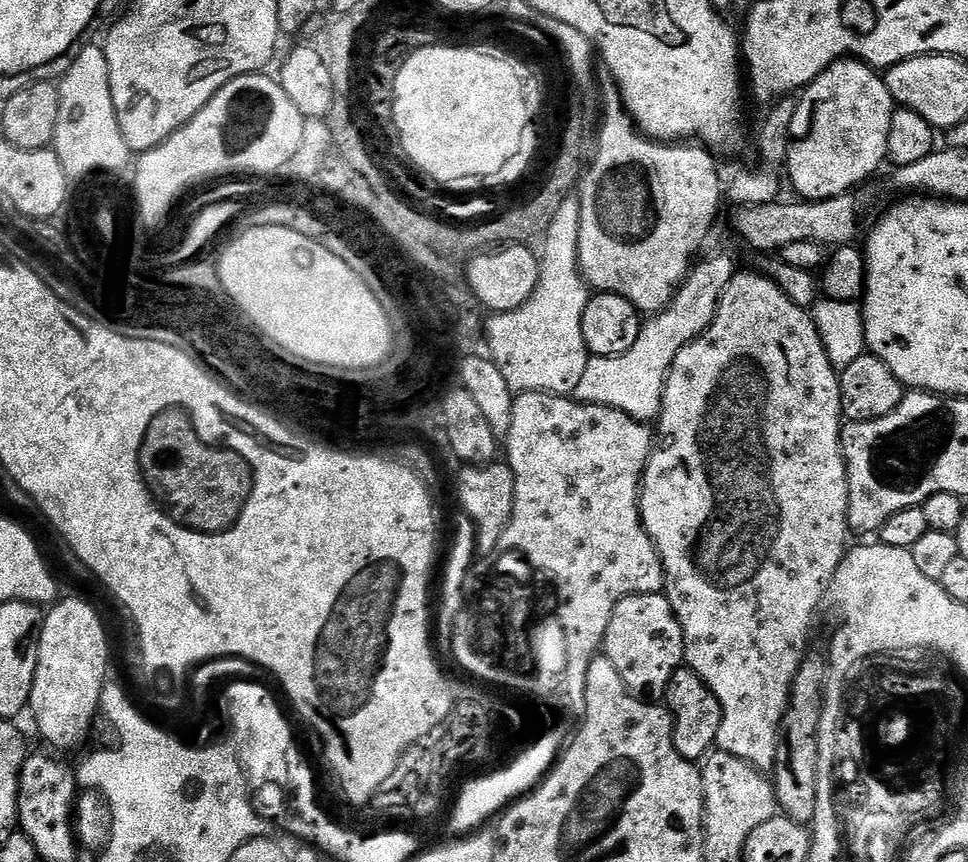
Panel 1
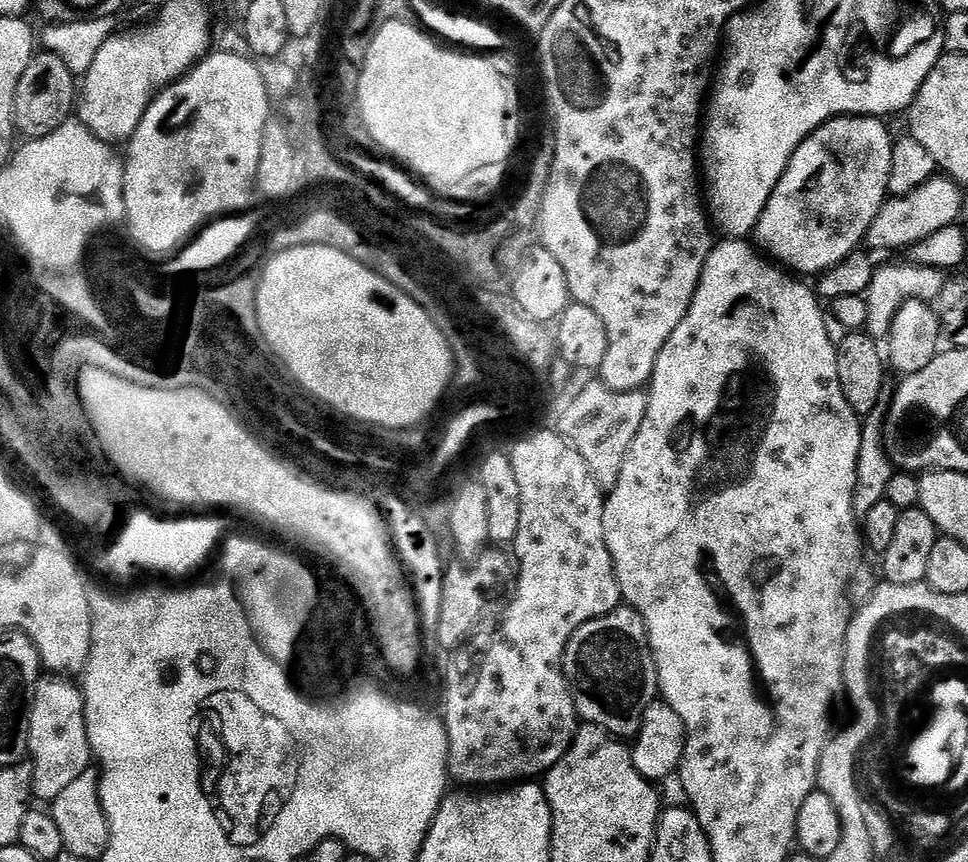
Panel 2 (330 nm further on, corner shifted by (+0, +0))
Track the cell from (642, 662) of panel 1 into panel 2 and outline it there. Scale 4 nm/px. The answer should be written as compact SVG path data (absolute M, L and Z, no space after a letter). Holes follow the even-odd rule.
M621 606L602 618L594 618L583 624L564 647L564 674L572 683L576 714L581 721L594 723L620 738L635 737L642 726L646 710L658 696L656 663L640 613L630 607Z

